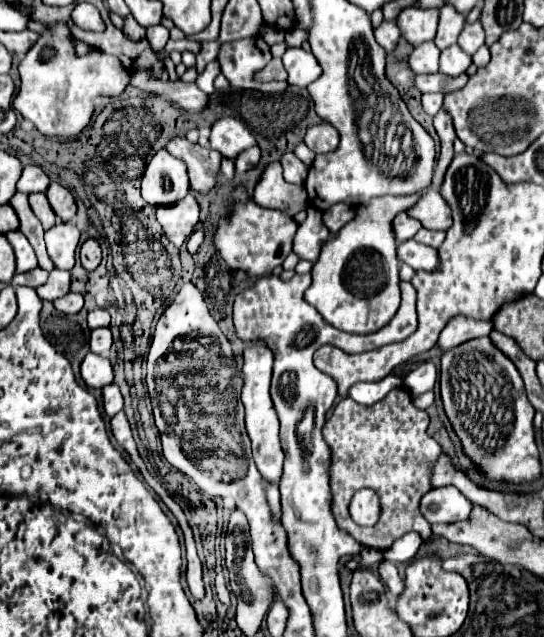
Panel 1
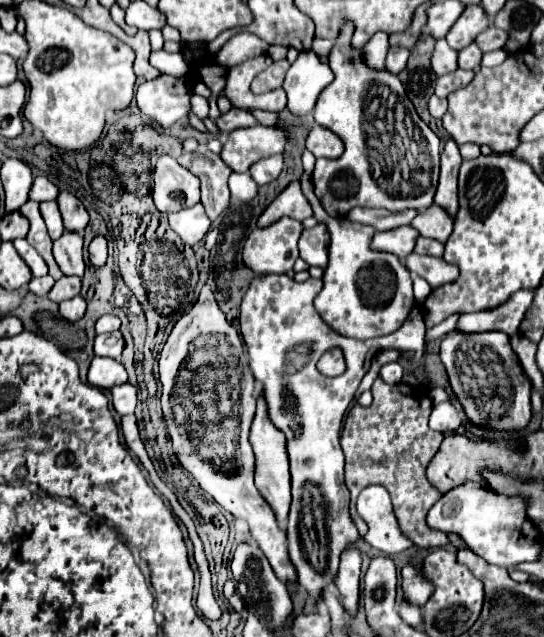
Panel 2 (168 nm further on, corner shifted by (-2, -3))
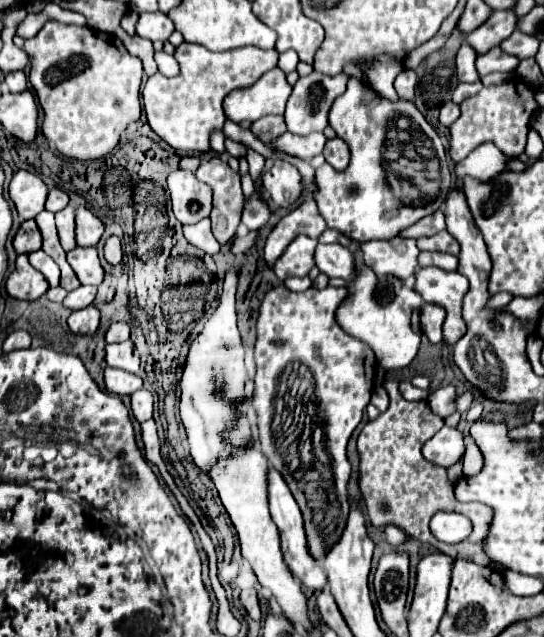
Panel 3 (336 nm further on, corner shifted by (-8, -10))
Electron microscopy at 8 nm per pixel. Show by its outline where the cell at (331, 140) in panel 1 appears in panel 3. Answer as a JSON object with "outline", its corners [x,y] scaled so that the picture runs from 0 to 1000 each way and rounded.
{"outline":[[[616,215],[616,218],[605,218],[597,224],[597,234],[594,234],[594,243],[597,243],[597,253],[616,262],[619,268],[631,268],[642,256],[642,231],[634,231],[634,221]]]}

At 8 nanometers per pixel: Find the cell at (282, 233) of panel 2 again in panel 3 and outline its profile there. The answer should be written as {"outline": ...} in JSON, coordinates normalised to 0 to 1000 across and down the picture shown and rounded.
{"outline":[[[546,369],[539,381],[520,394],[517,407],[502,413],[502,429],[524,441],[528,435],[561,435],[568,422],[579,416],[575,413],[575,394],[579,394],[583,375],[572,375],[564,369]]]}

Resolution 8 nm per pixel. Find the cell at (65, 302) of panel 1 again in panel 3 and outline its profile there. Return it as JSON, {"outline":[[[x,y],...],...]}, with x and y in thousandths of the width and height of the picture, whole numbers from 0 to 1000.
{"outline":[[[164,479],[156,485],[145,485],[145,488],[134,488],[123,501],[127,507],[127,516],[134,523],[145,523],[145,526],[171,526],[178,520],[178,510],[182,510],[182,488]]]}

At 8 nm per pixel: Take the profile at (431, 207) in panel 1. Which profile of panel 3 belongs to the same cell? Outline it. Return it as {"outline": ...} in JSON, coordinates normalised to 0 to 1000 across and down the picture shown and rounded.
{"outline":[[[807,363],[803,369],[789,369],[789,372],[770,372],[767,388],[774,394],[814,394],[829,400],[840,400],[844,394],[840,378],[833,375],[833,369],[825,369],[825,363]]]}

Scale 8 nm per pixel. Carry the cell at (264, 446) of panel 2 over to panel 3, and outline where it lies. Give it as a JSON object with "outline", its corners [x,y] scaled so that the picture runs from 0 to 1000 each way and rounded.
{"outline":[[[502,733],[494,736],[494,802],[498,802],[502,821],[513,830],[517,865],[520,865],[520,874],[524,874],[535,900],[546,903],[564,925],[572,928],[592,926],[601,918],[601,903],[597,903],[594,890],[568,871],[564,849],[561,849],[561,830],[557,830],[557,812],[553,812],[550,793],[542,790],[531,765],[524,758],[524,752],[517,752],[517,743],[513,739],[502,739]]]}

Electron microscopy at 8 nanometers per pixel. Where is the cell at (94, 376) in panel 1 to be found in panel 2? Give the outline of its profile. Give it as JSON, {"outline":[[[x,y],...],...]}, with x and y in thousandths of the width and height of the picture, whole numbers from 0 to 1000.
{"outline":[[[175,559],[167,575],[164,575],[164,603],[200,612],[215,603],[230,603],[233,600],[233,581],[222,568],[204,565],[204,562],[182,562]]]}

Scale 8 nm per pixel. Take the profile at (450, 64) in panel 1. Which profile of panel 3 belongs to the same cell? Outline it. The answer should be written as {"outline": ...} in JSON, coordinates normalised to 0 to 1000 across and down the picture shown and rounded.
{"outline":[[[906,74],[899,77],[895,83],[881,86],[877,89],[877,115],[888,121],[895,115],[910,115],[910,111],[925,111],[925,115],[939,115],[947,111],[947,105],[954,102],[954,93],[943,89],[943,86],[932,86],[925,83],[917,74]]]}

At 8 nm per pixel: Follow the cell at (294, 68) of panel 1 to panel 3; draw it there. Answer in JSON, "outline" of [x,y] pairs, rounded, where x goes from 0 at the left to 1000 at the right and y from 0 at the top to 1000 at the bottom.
{"outline":[[[572,111],[564,121],[550,121],[528,159],[528,174],[524,174],[528,203],[542,212],[568,212],[575,206],[594,206],[601,199],[601,177],[608,171],[608,162],[616,159],[616,152],[623,152],[634,143],[638,121],[642,118],[634,115],[601,121],[601,118],[590,118],[586,111]]]}

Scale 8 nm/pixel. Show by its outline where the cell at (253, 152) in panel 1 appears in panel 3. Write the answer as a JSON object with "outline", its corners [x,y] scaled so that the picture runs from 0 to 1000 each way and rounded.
{"outline":[[[509,250],[502,256],[502,262],[494,268],[487,268],[483,294],[494,303],[502,322],[509,322],[509,325],[539,322],[557,300],[550,268],[520,250]]]}

